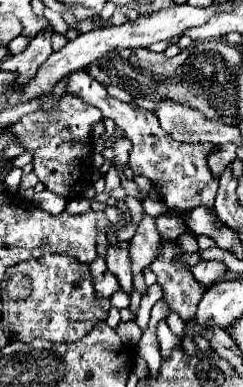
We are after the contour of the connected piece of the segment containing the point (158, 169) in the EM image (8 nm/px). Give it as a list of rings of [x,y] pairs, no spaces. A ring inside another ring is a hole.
[[[76,70],[70,72],[66,76],[66,94],[78,96],[80,100],[84,100],[86,104],[92,104],[96,108],[100,108],[104,118],[112,118],[116,128],[120,128],[124,132],[124,136],[132,142],[132,150],[130,150],[130,168],[134,170],[134,174],[144,174],[150,180],[156,180],[162,184],[162,198],[166,202],[166,206],[172,210],[164,216],[156,218],[156,228],[160,232],[162,238],[166,240],[176,240],[176,236],[180,236],[186,228],[184,224],[184,212],[204,204],[204,206],[214,206],[214,196],[218,190],[218,180],[212,176],[210,168],[208,168],[208,154],[212,152],[212,144],[182,144],[172,140],[158,124],[158,118],[136,106],[136,102],[120,102],[112,96],[108,96],[106,88],[94,80],[88,72]]]

